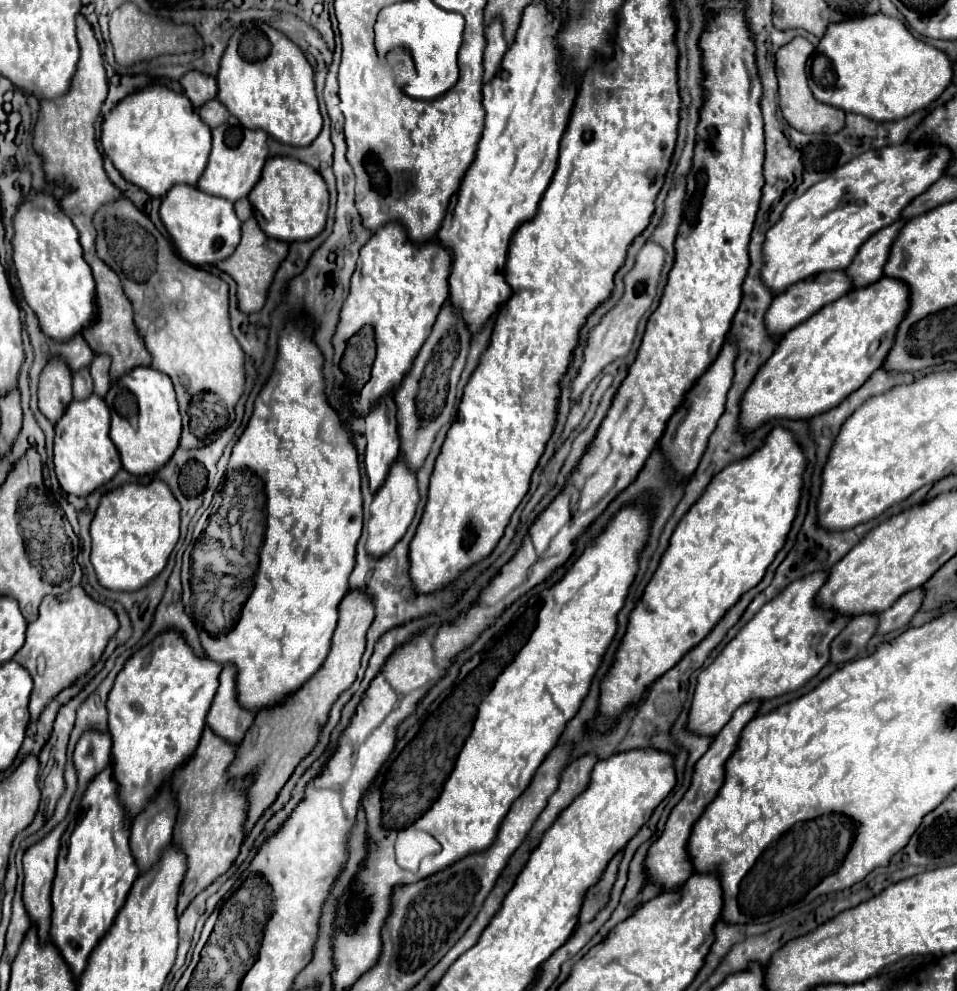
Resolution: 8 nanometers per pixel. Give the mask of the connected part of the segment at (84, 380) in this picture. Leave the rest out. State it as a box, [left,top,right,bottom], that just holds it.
[73,367,93,399]

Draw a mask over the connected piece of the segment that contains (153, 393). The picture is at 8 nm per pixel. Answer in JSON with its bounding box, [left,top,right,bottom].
[105,367,181,475]

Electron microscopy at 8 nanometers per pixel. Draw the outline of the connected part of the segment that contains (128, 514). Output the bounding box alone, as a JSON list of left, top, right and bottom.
[91,479,179,591]

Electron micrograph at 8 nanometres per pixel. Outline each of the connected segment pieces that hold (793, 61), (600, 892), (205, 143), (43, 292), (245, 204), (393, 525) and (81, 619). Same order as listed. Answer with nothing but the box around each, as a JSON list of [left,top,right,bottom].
[[775,37,845,133],[579,853,623,923],[101,85,211,197],[11,193,95,341],[235,197,253,221],[367,457,419,553],[15,585,119,721]]

